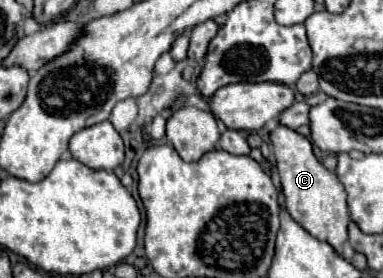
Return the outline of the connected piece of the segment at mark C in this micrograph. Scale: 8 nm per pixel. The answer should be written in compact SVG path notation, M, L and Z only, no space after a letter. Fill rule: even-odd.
M276 124L276 128L270 132L270 142L276 156L276 168L282 178L288 214L314 238L326 240L338 254L342 254L342 242L348 240L350 222L344 186L338 182L336 174L328 172L322 166L322 162L314 156L310 140L298 134L296 130Z

